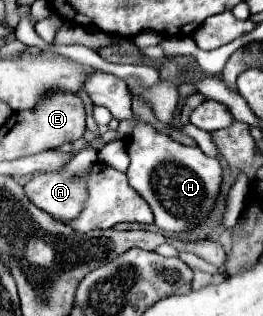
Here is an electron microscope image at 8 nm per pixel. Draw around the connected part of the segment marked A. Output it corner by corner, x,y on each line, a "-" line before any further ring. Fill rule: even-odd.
85,148
79,154
75,154
65,168
61,168
57,172
35,174
33,180
29,180
25,184
25,194
29,196
29,200
37,208
47,212
55,220
71,222
71,220
75,220
79,216
79,210
83,208
83,204
87,200
87,172
91,170
91,166
95,162
97,162
97,152
93,148

